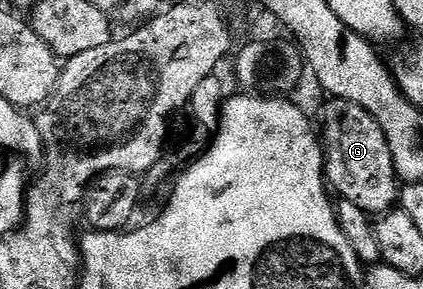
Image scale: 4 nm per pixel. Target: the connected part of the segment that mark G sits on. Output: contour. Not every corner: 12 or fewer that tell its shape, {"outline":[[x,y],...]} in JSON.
{"outline":[[320,110],[326,183],[368,214],[392,211],[401,181],[373,114]]}

